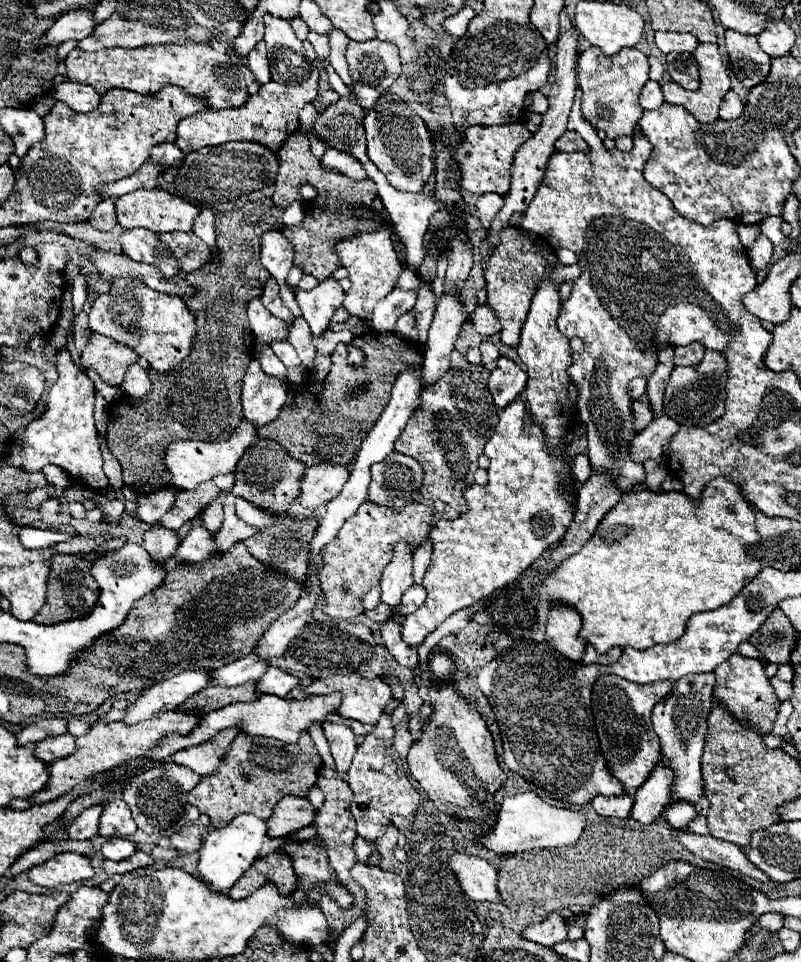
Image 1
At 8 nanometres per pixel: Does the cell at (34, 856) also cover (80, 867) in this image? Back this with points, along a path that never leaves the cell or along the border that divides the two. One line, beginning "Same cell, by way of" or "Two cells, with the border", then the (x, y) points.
Two cells, with the border (27, 872), (34, 868), (34, 866), (39, 866), (40, 864), (43, 864), (44, 862), (50, 860), (50, 858), (53, 858), (58, 854), (62, 854)

